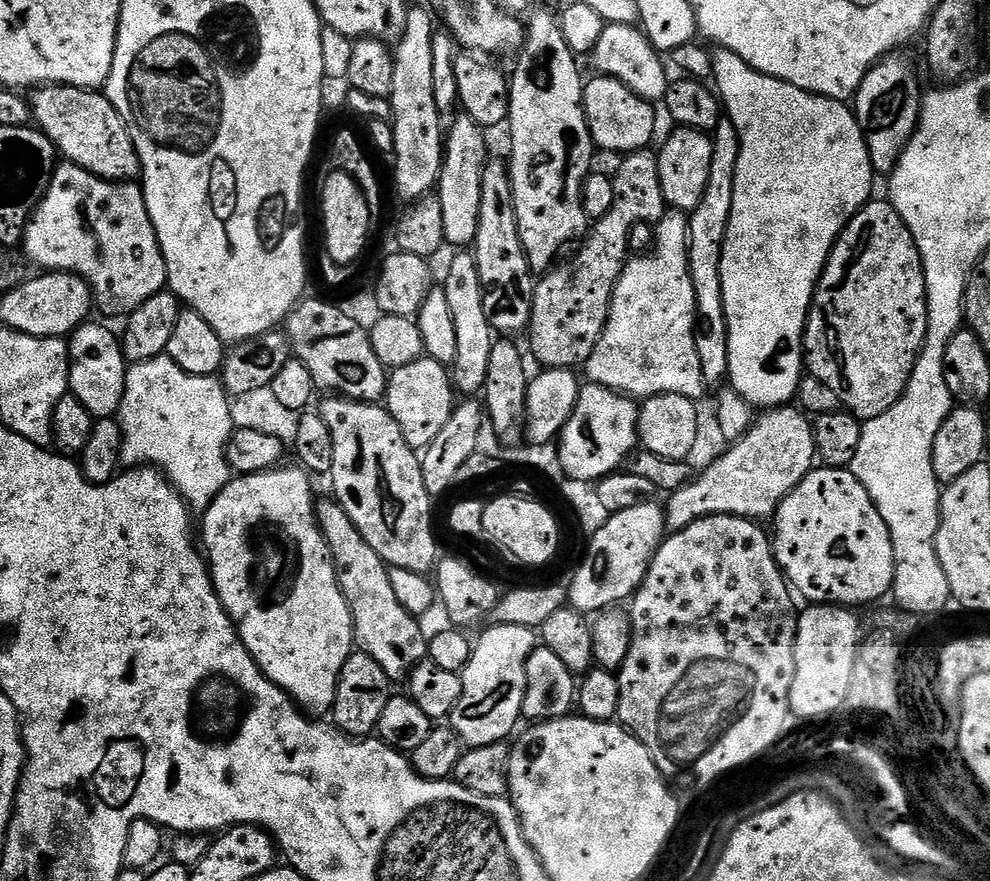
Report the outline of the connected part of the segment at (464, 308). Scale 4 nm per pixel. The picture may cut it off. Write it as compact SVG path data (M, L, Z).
M460 250L448 264L442 287L454 314L454 331L458 337L458 358L454 365L454 388L460 394L476 394L486 382L486 369L490 366L490 350L494 343L494 329L486 318L484 291L478 278L475 255L468 250Z

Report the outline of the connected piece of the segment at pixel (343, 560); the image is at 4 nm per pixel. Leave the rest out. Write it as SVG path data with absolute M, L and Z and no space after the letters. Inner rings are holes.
M321 499L317 503L316 521L328 540L338 586L352 615L355 647L370 654L370 658L374 658L374 662L378 662L378 666L386 670L393 682L407 681L421 660L428 655L429 637L424 636L423 630L420 629L421 621L410 615L402 606L402 602L398 602L390 583L389 565L368 545L366 538L358 534L358 526L350 522L346 510L342 510L342 506L337 504L335 499Z

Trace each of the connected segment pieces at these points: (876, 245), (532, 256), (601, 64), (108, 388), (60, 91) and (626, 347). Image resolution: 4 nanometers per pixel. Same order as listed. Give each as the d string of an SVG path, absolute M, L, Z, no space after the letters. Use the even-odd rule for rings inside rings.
M873 198L842 230L842 234L836 239L835 246L832 247L832 253L828 255L824 273L820 275L820 280L816 283L816 293L812 296L812 309L808 311L808 321L804 327L804 363L807 371L814 378L818 378L818 382L826 382L826 386L830 386L830 390L834 390L834 394L838 394L841 405L857 420L863 422L878 418L878 414L886 414L886 410L890 410L890 406L894 406L894 402L898 402L898 398L906 390L908 379L924 345L927 321L926 278L924 277L922 258L918 254L918 246L906 226L906 222L902 222L898 210L894 210L894 206L888 203L887 199Z
M548 12L531 13L532 21L527 21L526 31L524 33L524 46L520 49L515 57L516 69L510 72L510 83L508 86L508 119L506 128L512 131L512 160L510 159L510 175L512 177L512 197L514 198L514 210L518 218L518 234L522 238L522 246L524 253L528 259L528 265L532 267L533 273L544 274L549 271L550 265L557 259L556 255L560 252L564 240L579 241L581 237L588 232L590 221L588 215L584 212L582 206L582 190L584 189L584 180L593 171L592 152L594 153L594 145L592 135L588 129L588 119L584 113L584 85L585 77L580 77L580 68L578 58L570 50L570 46L566 46L566 38L562 38L562 30L560 29L560 21L555 15L552 16Z
M605 24L602 38L594 46L590 63L601 76L609 76L622 82L634 94L649 102L663 101L670 83L670 75L664 69L665 57L657 52L656 47L648 41L648 34L643 27L636 24Z
M85 322L72 333L71 336L67 337L68 341L68 391L71 395L78 398L78 402L82 402L82 406L86 406L86 410L90 410L90 414L96 420L106 420L115 417L119 413L120 407L122 406L122 398L124 397L124 391L126 390L126 378L128 377L129 363L124 358L124 346L119 335L116 336L107 328L104 324L92 324L93 322Z
M54 84L37 87L31 93L30 103L39 131L48 137L67 163L76 164L90 174L113 182L132 182L141 175L134 142L107 95L96 90Z
M668 210L661 220L656 221L654 227L656 240L652 243L651 250L633 255L614 286L602 338L598 338L598 346L594 346L594 354L590 354L586 365L587 379L591 383L601 384L633 398L682 394L700 402L703 401L706 385L702 362L698 362L698 350L694 350L696 303L694 282L690 282L688 265L688 217L683 212Z

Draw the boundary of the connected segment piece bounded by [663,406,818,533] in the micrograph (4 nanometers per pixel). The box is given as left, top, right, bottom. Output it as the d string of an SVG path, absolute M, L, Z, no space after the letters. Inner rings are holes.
M781 406L779 408L769 408L761 411L759 415L753 419L749 430L736 443L729 443L724 449L725 452L701 474L700 477L689 479L688 483L682 485L678 491L671 493L667 497L668 504L663 505L664 509L664 527L669 533L681 532L686 526L690 526L694 522L698 522L707 516L742 516L745 520L753 522L764 522L764 519L775 517L776 511L780 503L790 494L790 490L794 490L794 486L798 486L798 482L802 482L802 478L806 478L806 474L811 472L814 465L817 463L816 443L814 442L814 434L812 433L812 420L799 407L796 406Z

